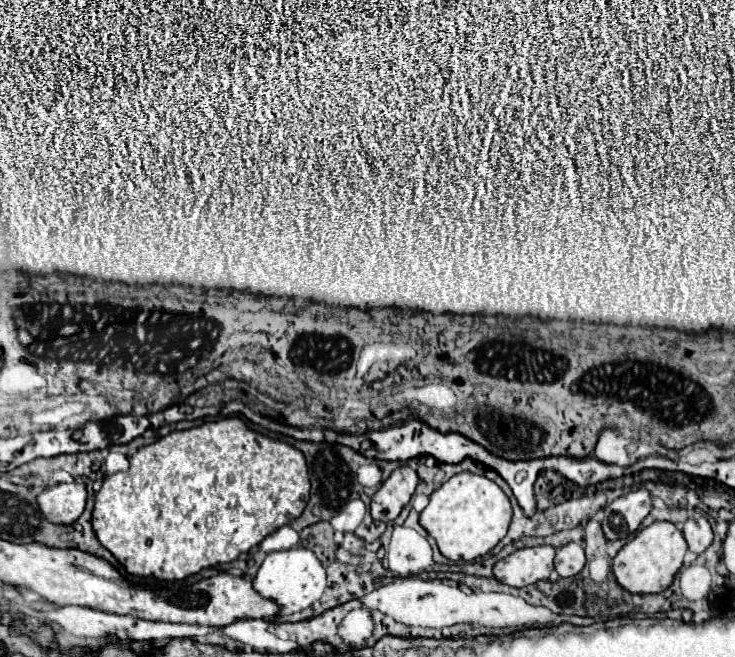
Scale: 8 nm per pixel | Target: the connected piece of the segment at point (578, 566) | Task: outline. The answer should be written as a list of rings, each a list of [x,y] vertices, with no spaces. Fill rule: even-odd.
[[[566,544],[562,548],[556,550],[556,558],[554,558],[554,566],[556,566],[556,572],[562,576],[562,578],[570,578],[570,576],[576,576],[582,568],[584,568],[586,560],[584,560],[584,548],[580,544]]]

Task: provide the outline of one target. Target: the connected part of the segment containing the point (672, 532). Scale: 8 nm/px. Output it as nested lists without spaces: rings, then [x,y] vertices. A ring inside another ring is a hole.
[[[654,522],[648,528],[642,528],[634,540],[622,546],[622,550],[612,560],[612,572],[616,582],[632,594],[660,594],[672,586],[676,572],[682,568],[682,558],[688,546],[676,524]]]

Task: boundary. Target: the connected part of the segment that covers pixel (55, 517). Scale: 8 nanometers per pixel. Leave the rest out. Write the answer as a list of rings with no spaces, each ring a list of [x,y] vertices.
[[[70,482],[70,484],[56,484],[54,488],[46,488],[38,496],[38,506],[48,522],[70,526],[84,512],[86,486],[80,482]]]

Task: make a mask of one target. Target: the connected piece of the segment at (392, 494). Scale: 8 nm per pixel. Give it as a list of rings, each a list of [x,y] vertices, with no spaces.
[[[410,466],[396,468],[372,498],[370,504],[372,518],[386,524],[396,520],[402,508],[410,502],[416,486],[418,486],[416,470],[412,470]]]

